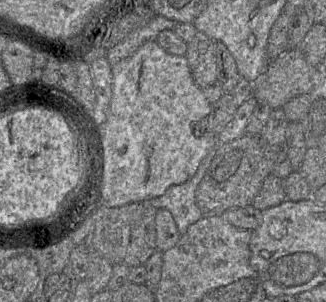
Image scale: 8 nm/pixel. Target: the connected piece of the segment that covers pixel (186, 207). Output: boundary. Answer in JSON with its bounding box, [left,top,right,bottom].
[150,150,216,235]

